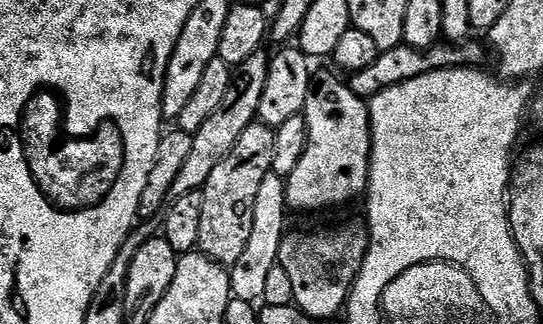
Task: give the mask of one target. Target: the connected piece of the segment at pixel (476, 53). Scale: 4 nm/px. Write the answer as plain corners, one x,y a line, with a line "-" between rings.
476,38
462,40
459,44
438,42
430,48
413,48
409,44
402,43
386,52
378,52
375,62
366,66
363,70
352,73
348,77
349,89
363,101
372,100
375,94
383,94
391,86
399,86
403,82
411,82
411,78
419,78
428,72
443,70
444,68
468,68
470,66
484,65
487,48
484,43
480,44

